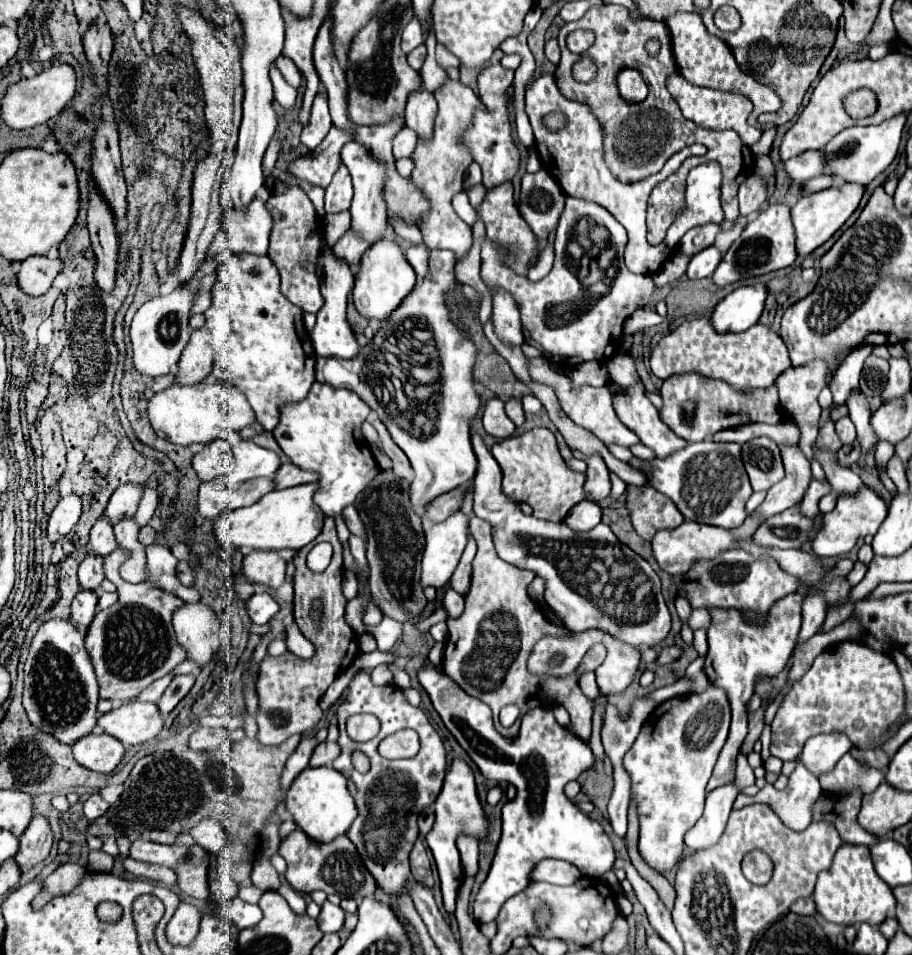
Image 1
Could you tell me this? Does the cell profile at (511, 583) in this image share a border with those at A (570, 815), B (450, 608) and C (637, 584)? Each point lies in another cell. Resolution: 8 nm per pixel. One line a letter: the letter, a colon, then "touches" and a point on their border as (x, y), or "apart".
A: touches (491, 710)
B: touches (462, 611)
C: touches (505, 560)

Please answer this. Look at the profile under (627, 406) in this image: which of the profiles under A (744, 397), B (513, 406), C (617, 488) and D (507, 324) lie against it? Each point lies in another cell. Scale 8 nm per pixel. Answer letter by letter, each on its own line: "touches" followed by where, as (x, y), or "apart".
A: touches (670, 428)
B: apart
C: apart
D: apart

